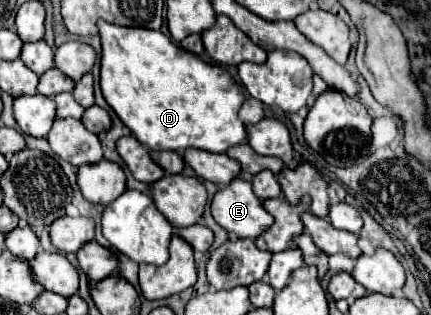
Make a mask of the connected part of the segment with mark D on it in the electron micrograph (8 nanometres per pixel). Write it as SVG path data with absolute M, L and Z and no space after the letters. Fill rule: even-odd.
M98 20L100 40L102 40L102 60L100 60L100 88L110 104L110 108L118 114L118 118L130 128L136 140L150 150L186 150L200 148L208 152L226 152L234 144L246 142L246 128L238 120L238 110L244 102L244 92L232 76L216 64L208 64L194 56L192 52L184 52L180 44L172 42L160 30L146 28L126 28L118 24L110 24Z

